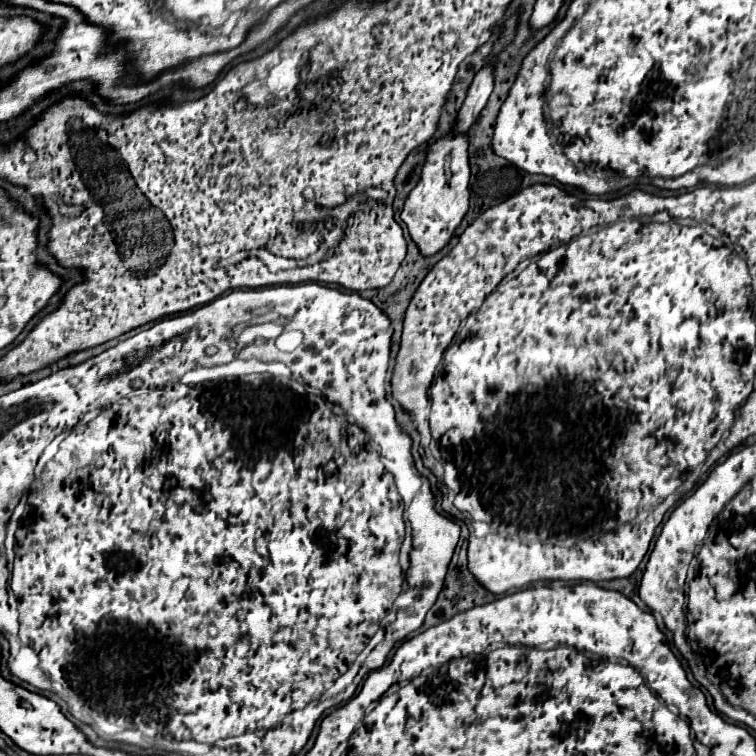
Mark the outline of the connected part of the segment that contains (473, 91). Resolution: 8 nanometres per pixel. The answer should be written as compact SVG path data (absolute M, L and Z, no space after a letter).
M485 64L475 74L475 78L467 90L467 98L459 110L459 118L457 118L457 126L455 126L457 132L465 134L469 130L469 126L477 120L479 112L485 108L491 90L493 90L493 64Z

